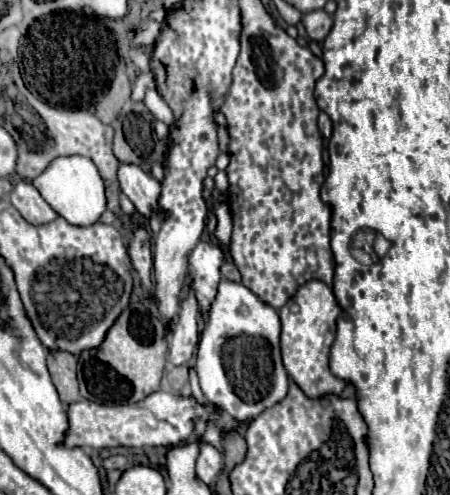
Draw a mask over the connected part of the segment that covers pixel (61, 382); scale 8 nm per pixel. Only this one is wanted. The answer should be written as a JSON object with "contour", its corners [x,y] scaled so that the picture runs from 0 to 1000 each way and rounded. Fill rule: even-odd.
{"contour":[[[111,711],[107,747],[116,756],[116,772],[133,796],[142,820],[156,820],[178,808],[173,768],[169,768],[169,723],[151,711]]]}

